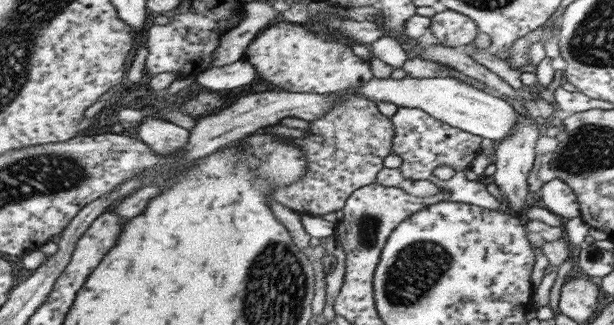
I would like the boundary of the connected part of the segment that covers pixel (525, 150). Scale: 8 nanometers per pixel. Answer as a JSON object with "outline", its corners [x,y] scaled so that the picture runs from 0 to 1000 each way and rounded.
{"outline":[[[844,354],[840,378],[834,388],[831,409],[808,440],[805,468],[806,529],[801,535],[801,560],[826,606],[826,652],[844,665],[858,646],[855,600],[858,597],[858,535],[868,505],[868,452],[875,437],[875,385],[863,360]]]}

